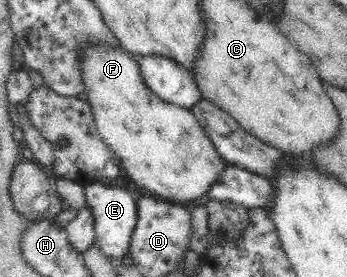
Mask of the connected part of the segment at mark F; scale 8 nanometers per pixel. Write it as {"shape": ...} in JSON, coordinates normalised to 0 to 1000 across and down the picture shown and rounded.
{"shape":[[[254,155],[236,177],[225,217],[242,296],[239,332],[254,350],[274,466],[308,534],[343,567],[354,625],[395,671],[478,726],[559,740],[588,718],[611,661],[643,625],[648,578],[620,545],[608,502],[545,394],[470,365],[421,307],[398,213],[401,202],[383,202],[354,170],[320,170],[308,155]]]}

